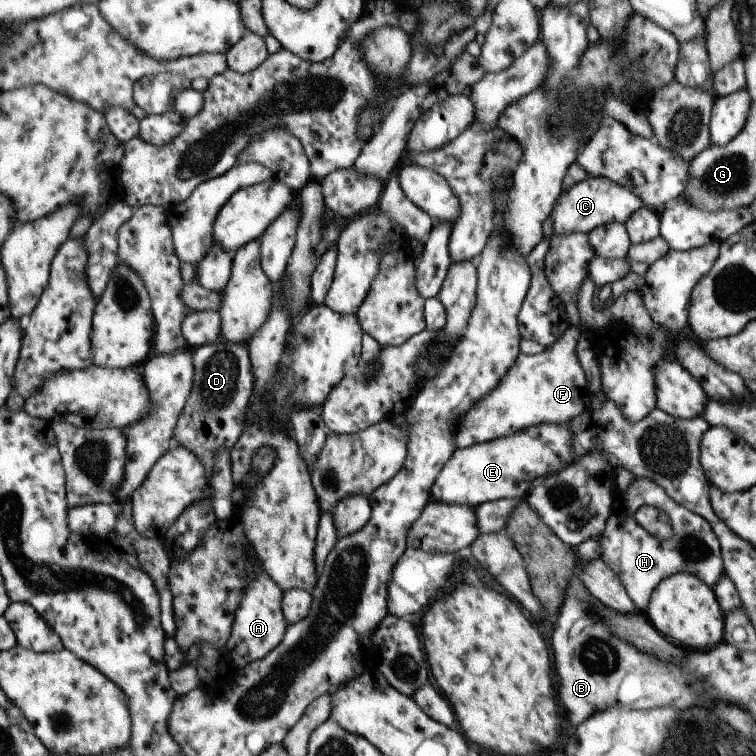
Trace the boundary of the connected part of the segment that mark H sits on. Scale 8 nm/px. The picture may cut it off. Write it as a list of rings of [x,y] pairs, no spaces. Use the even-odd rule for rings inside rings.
[[[634,478],[625,490],[620,492],[615,490],[609,516],[599,535],[599,546],[601,546],[599,558],[619,579],[637,612],[645,610],[655,586],[671,574],[687,572],[697,576],[711,588],[724,575],[718,540],[707,521],[703,520],[701,515],[671,500],[665,490],[649,478]],[[640,506],[659,508],[662,514],[669,518],[671,536],[667,540],[657,540],[649,536],[635,522],[634,514]]]

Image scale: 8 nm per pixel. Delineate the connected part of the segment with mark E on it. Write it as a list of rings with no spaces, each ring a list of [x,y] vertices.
[[[569,422],[533,424],[517,434],[455,449],[429,489],[429,503],[475,507],[497,499],[524,498],[536,478],[565,468],[573,460]]]

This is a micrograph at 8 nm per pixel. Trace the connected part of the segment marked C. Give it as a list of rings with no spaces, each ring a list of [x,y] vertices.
[[[589,178],[573,184],[569,190],[561,190],[557,200],[549,212],[553,234],[563,236],[571,232],[588,233],[596,226],[605,226],[609,223],[624,224],[624,222],[639,208],[643,202],[626,188],[607,180],[607,178]]]

